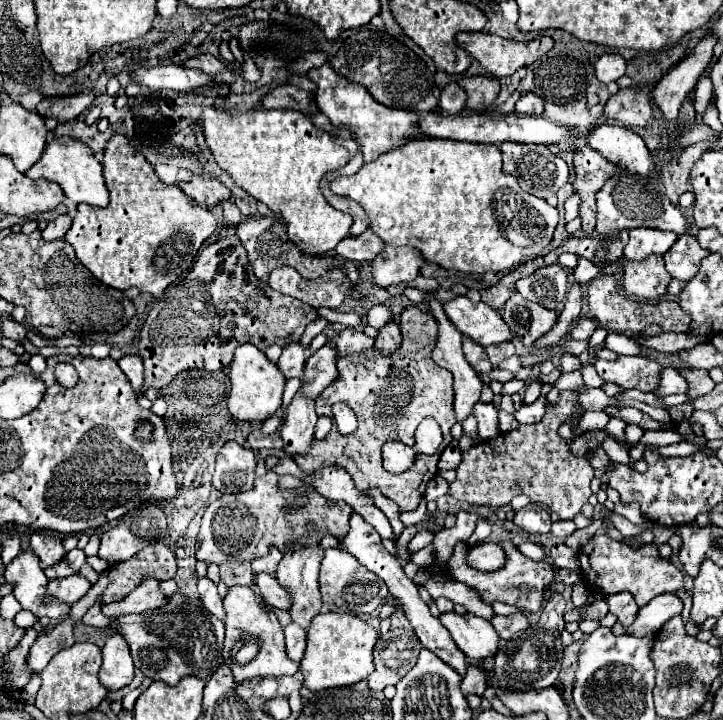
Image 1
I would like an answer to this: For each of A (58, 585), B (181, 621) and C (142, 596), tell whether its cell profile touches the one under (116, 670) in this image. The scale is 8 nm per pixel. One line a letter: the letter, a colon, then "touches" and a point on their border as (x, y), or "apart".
A: apart
B: touches (128, 647)
C: apart

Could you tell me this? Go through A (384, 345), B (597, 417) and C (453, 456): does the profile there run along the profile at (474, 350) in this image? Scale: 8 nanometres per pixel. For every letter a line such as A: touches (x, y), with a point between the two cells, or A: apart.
A: apart
B: apart
C: apart

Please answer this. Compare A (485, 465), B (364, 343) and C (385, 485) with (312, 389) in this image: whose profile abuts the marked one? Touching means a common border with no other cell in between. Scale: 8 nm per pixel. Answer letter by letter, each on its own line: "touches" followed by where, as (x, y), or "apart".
A: apart
B: touches (335, 348)
C: touches (332, 380)

